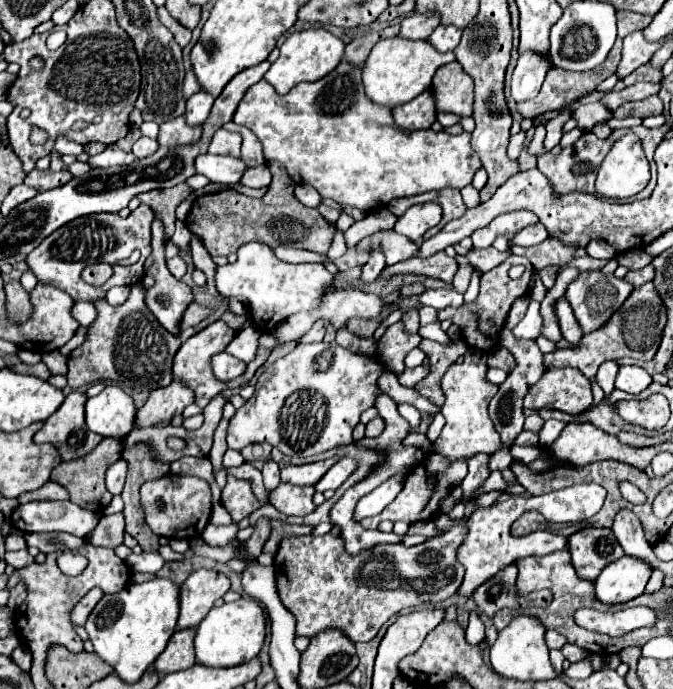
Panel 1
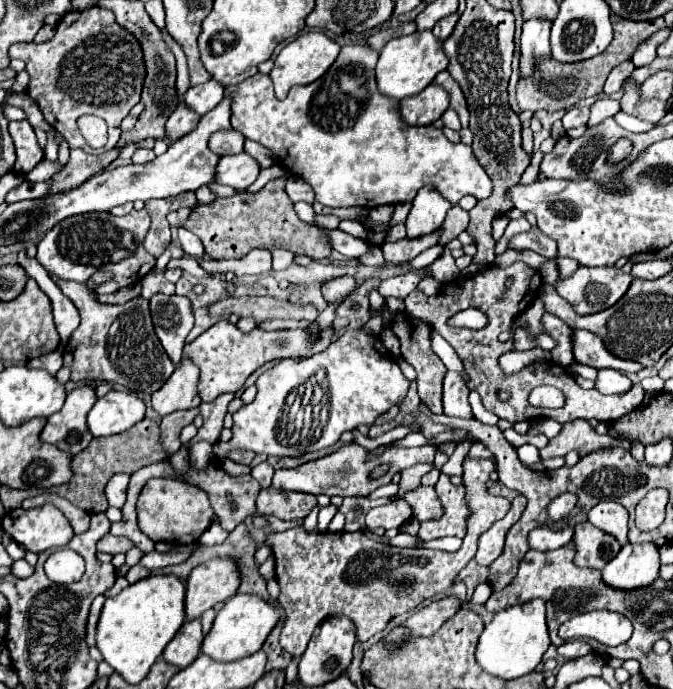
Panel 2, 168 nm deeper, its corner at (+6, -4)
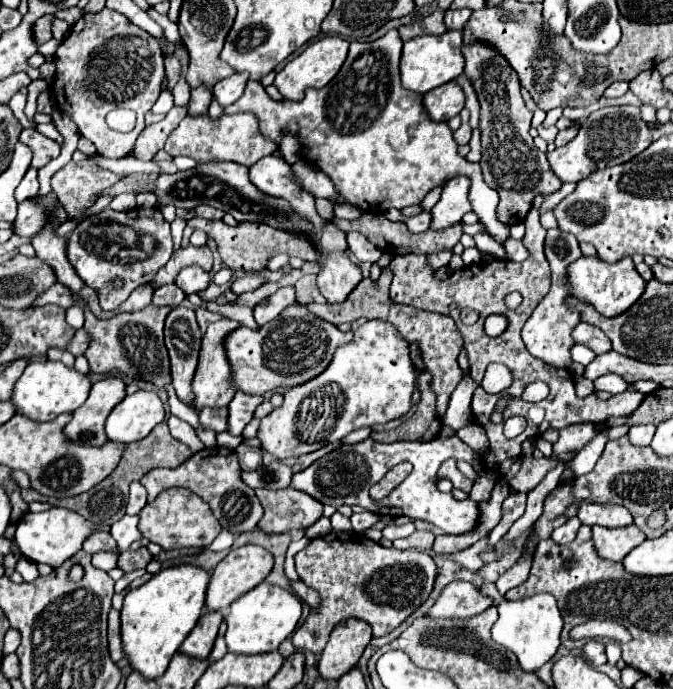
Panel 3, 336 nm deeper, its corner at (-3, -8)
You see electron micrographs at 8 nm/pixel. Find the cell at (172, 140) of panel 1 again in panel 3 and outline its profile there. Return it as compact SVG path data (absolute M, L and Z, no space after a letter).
M193 88L189 100L189 116L203 116L211 104L211 90L209 88Z

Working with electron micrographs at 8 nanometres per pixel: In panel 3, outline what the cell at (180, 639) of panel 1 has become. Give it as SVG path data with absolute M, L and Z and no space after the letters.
M205 612L197 626L191 630L191 634L185 638L185 642L181 644L179 652L197 660L207 660L219 630L219 624L223 620L221 612Z

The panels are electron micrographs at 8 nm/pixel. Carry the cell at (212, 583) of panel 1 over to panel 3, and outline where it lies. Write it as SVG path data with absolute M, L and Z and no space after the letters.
M247 544L247 546L231 550L211 572L211 580L209 580L209 586L207 586L207 598L205 598L205 608L209 612L229 608L239 596L243 596L245 592L249 592L257 584L261 584L267 578L267 574L271 572L271 568L273 568L273 556L261 546Z

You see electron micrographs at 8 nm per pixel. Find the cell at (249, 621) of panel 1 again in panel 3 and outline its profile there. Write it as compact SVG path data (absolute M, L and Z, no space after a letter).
M261 582L259 586L255 586L229 606L227 632L225 632L227 650L235 654L273 652L287 636L293 634L299 618L301 618L301 600L293 592Z

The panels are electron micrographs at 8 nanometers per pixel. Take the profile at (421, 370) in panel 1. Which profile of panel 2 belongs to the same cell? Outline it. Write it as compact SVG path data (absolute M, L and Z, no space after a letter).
M364 328L346 330L334 344L330 344L324 352L314 354L306 360L280 360L274 368L266 370L258 382L258 394L252 404L242 406L234 414L234 436L226 444L214 444L214 454L224 458L228 450L242 448L252 450L256 454L266 456L302 456L306 452L322 450L340 440L340 434L346 430L354 430L360 424L372 426L376 416L388 412L394 404L402 402L408 392L408 380L404 378L402 370L398 368L396 360L390 352L380 344L380 336L366 334Z

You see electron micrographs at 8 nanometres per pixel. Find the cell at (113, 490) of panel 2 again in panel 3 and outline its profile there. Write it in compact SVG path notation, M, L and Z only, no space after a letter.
M133 482L129 486L129 502L127 502L127 514L139 514L141 508L147 504L147 492L139 482Z

